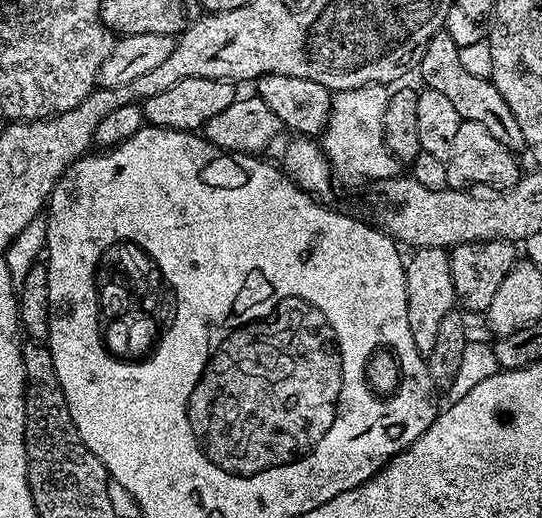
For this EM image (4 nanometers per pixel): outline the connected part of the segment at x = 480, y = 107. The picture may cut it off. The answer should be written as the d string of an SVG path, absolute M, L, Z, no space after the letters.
M443 29L433 35L416 63L416 67L422 70L423 84L436 89L436 93L444 93L444 97L448 97L448 101L452 101L452 106L456 108L456 113L461 119L476 121L480 125L484 125L484 129L488 129L488 133L492 133L492 137L496 137L496 141L500 141L500 145L509 147L515 153L521 152L524 144L520 125L516 121L516 117L512 117L512 109L508 109L508 101L504 101L504 97L500 97L500 89L496 89L496 85L489 79L472 77L472 73L467 73L463 69L458 49L456 41L452 41L452 37L446 30Z

